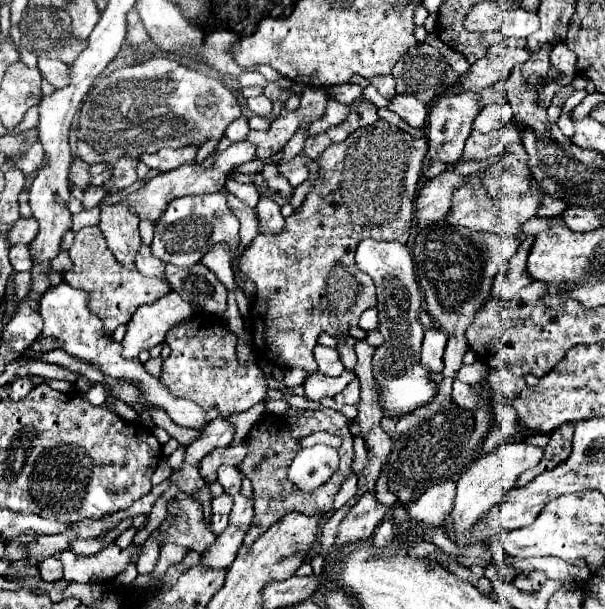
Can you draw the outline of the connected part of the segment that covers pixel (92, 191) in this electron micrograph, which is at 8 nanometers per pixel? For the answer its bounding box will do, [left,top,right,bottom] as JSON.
[81,186,109,210]

